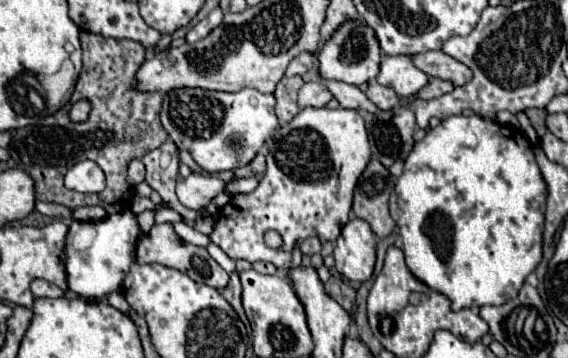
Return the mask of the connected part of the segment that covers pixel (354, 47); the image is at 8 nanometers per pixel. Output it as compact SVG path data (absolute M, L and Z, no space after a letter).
M361 20L345 22L323 46L319 54L319 74L325 80L341 80L353 86L361 86L363 82L369 82L379 74L379 62L381 62L381 48L373 30Z

